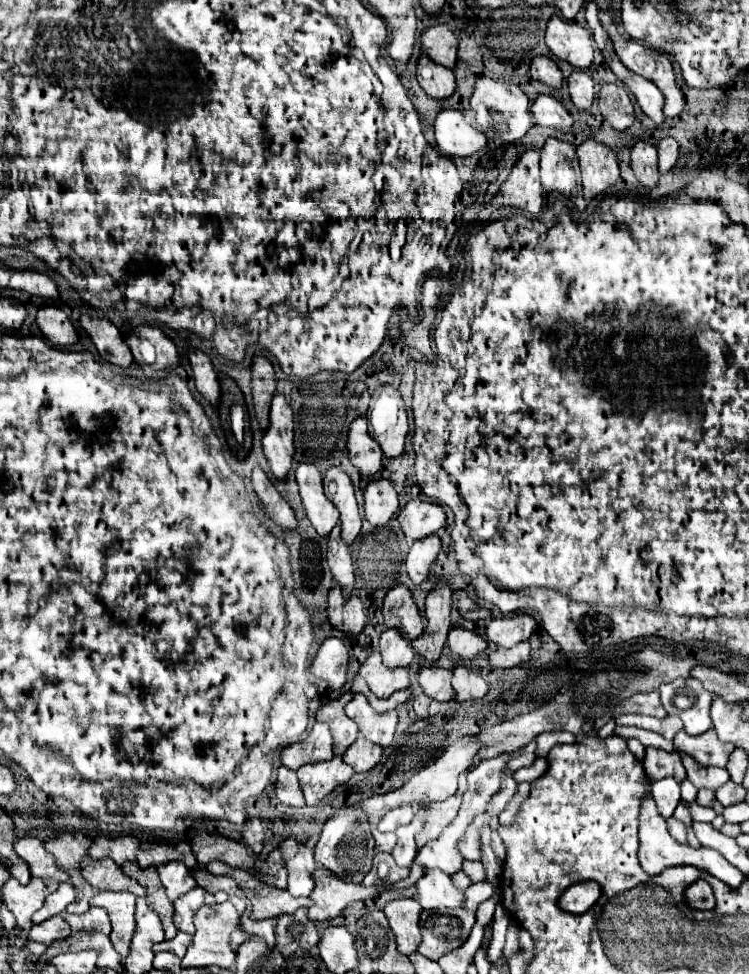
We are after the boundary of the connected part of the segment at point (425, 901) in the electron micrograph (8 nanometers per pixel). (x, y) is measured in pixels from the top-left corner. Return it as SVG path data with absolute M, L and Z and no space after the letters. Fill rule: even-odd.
M429 871L417 881L419 901L425 909L457 909L465 907L465 891L459 889L453 879L443 871Z

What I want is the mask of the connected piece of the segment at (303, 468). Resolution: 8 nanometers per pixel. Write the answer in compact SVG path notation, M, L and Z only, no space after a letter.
M299 463L297 471L297 485L303 499L303 507L307 511L307 517L311 519L311 525L317 529L319 535L329 535L329 531L339 521L339 511L333 505L331 499L323 493L323 473L315 463Z

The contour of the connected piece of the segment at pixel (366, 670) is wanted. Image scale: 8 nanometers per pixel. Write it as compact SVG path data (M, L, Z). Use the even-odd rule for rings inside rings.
M371 653L367 661L361 665L359 675L367 681L369 689L377 697L389 697L395 691L409 687L409 673L407 669L389 669L383 665L379 653Z

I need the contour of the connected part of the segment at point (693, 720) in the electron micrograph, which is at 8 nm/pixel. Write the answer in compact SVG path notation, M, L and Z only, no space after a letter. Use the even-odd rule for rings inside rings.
M697 683L695 685L695 691L693 691L693 705L689 707L689 709L685 709L685 711L681 711L681 709L677 709L677 707L673 707L673 695L667 695L667 693L663 693L665 695L665 699L671 699L671 713L675 713L681 721L683 721L683 725L685 725L685 731L689 733L689 735L701 735L705 729L709 729L711 727L711 717L709 717L709 707L711 707L711 699L713 699L713 695L707 691L707 689L703 689L701 687L701 683Z

